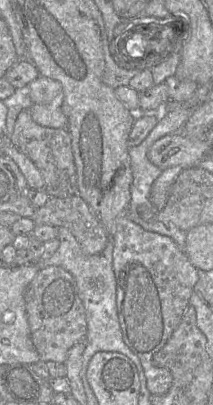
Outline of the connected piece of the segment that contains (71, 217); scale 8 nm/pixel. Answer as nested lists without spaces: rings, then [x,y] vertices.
[[[79,195],[50,197],[32,218],[36,225],[65,227],[70,230],[86,255],[100,254],[109,239],[105,227]]]

